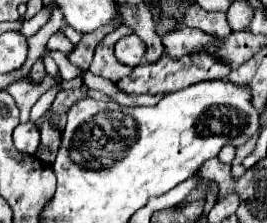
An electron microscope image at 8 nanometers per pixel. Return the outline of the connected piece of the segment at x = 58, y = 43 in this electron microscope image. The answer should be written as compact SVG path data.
M54 33L54 35L50 37L50 41L48 41L46 47L48 51L62 51L62 53L70 53L74 45L72 45L66 37L62 37L60 33Z

